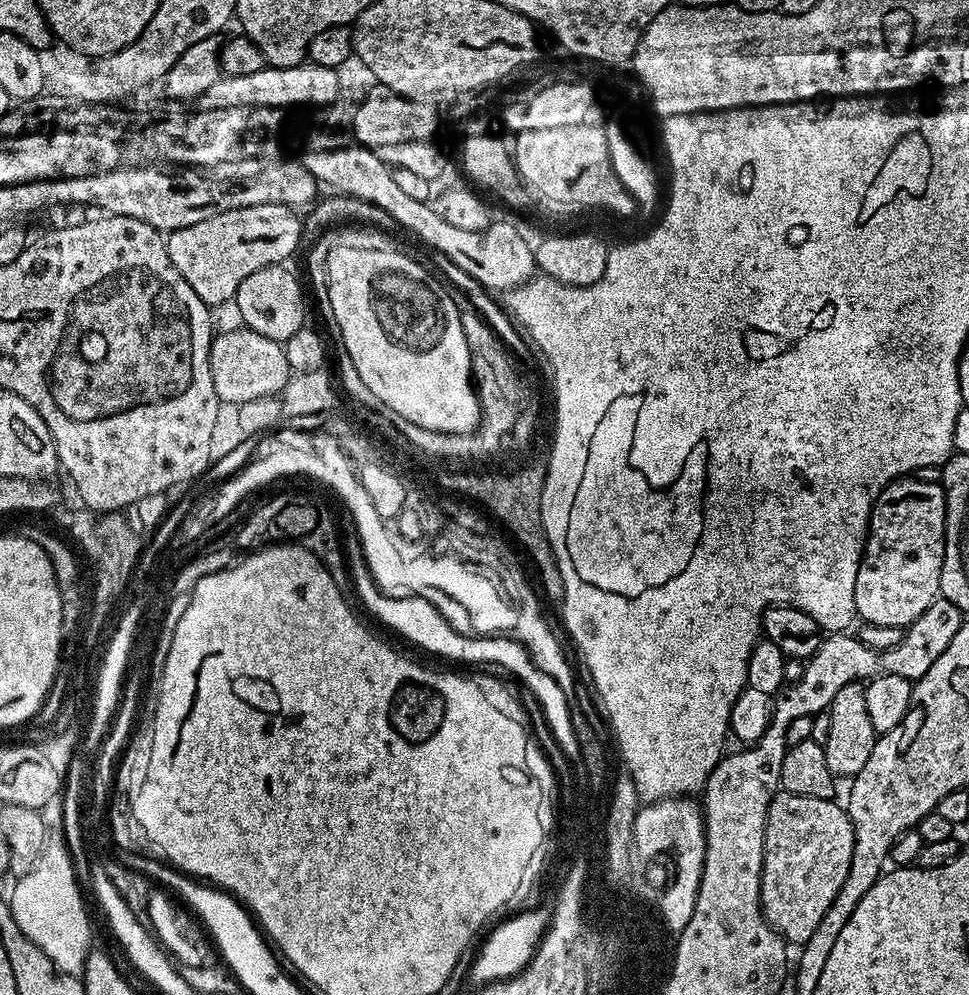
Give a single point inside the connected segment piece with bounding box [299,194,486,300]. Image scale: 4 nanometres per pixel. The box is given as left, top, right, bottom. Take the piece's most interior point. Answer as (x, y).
(333, 211)

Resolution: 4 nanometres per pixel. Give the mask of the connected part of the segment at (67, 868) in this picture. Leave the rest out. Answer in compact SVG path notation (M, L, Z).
M49 831L40 861L25 876L19 877L12 888L10 903L14 922L66 972L83 973L84 963L92 943L92 928L88 925L88 912L76 885L76 868L63 831Z

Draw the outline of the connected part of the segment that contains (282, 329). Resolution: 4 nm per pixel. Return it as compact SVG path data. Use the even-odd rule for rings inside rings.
M271 264L268 268L254 270L254 274L250 274L250 278L246 278L238 286L234 297L235 304L244 319L241 320L243 327L277 342L288 340L290 334L298 334L298 330L306 324L304 292L288 266Z

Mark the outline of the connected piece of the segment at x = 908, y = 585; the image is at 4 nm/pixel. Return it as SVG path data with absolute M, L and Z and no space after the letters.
M901 478L882 490L872 508L868 523L868 539L864 542L864 557L858 566L858 582L854 584L856 615L864 624L894 626L907 629L940 596L940 575L944 561L944 527L946 498L944 485L924 478Z

